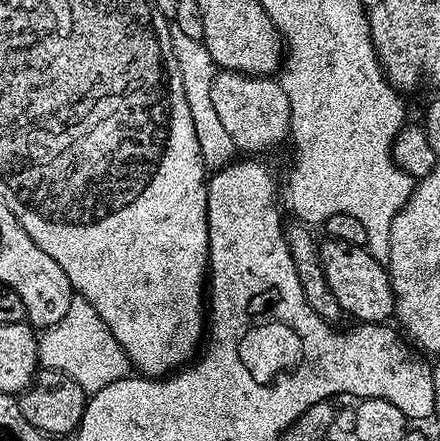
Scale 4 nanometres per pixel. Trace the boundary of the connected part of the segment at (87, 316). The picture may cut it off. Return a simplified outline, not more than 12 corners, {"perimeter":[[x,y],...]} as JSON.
{"perimeter":[[79,298],[39,333],[43,367],[86,394],[130,372],[98,310]]}

